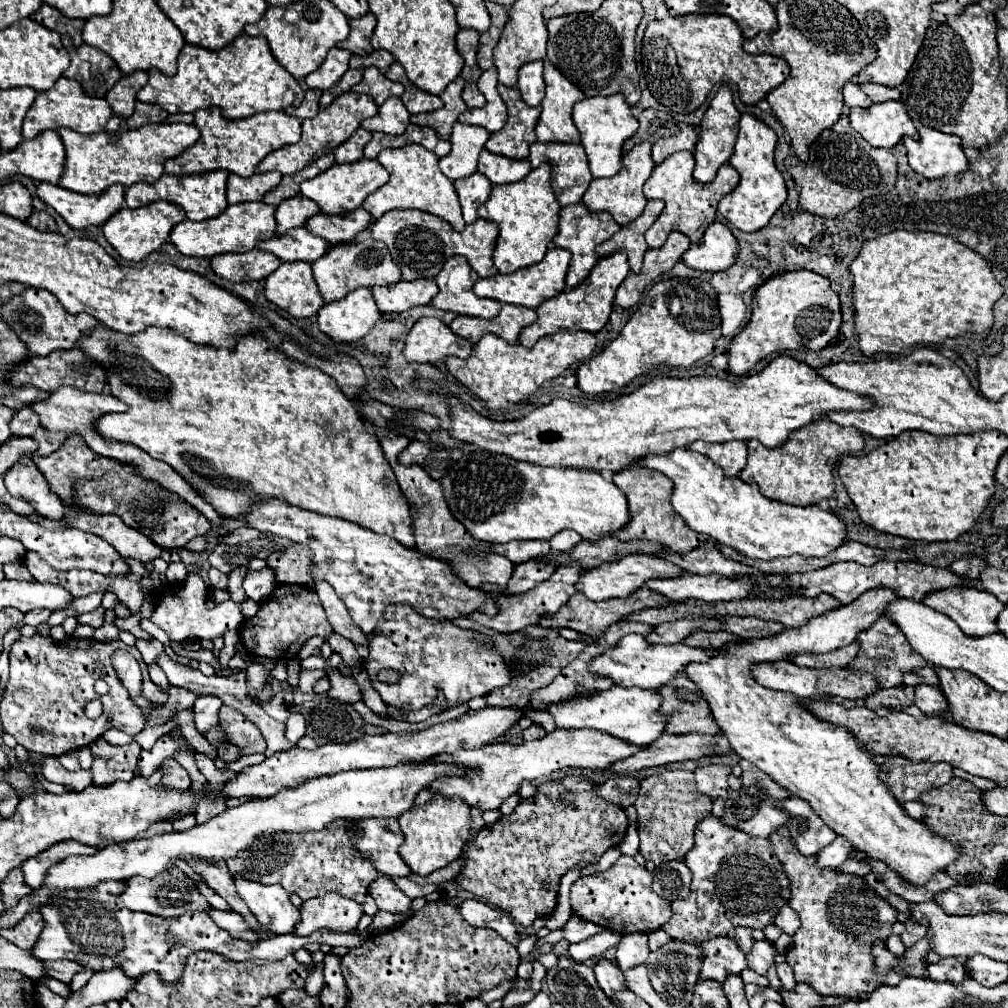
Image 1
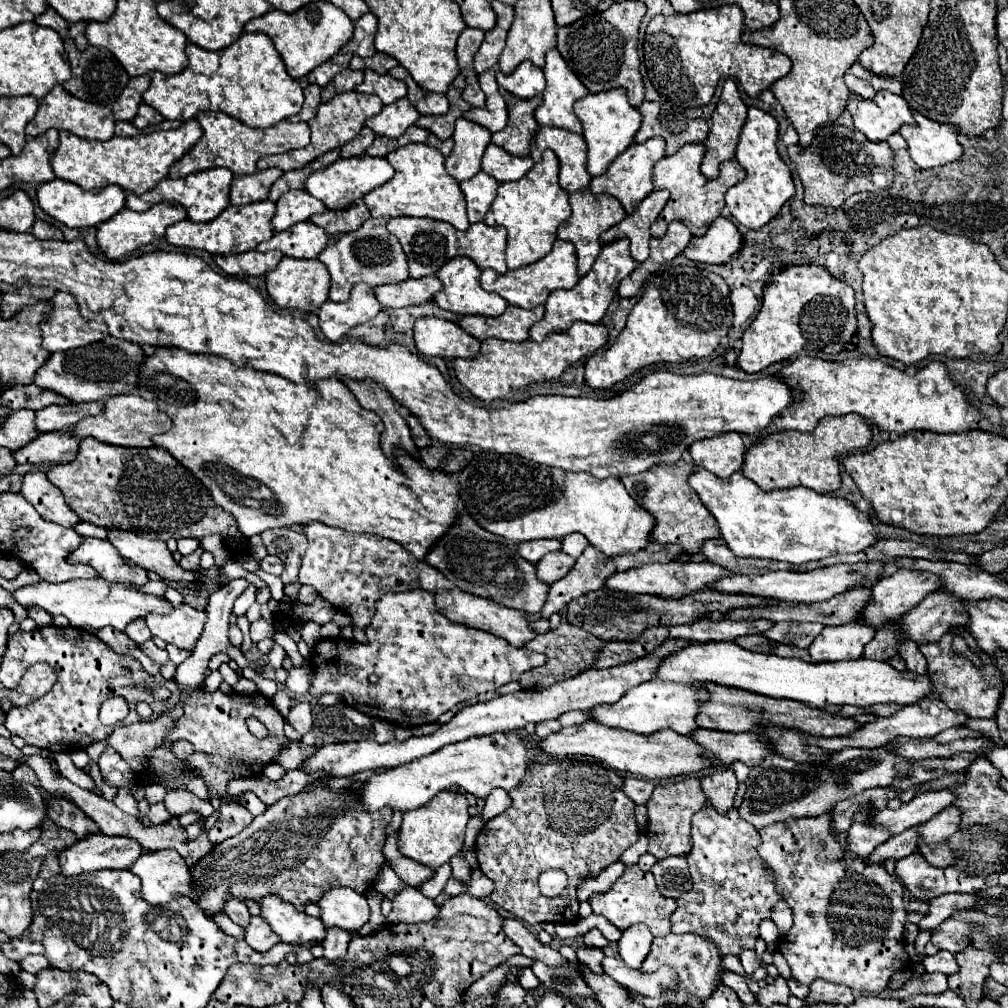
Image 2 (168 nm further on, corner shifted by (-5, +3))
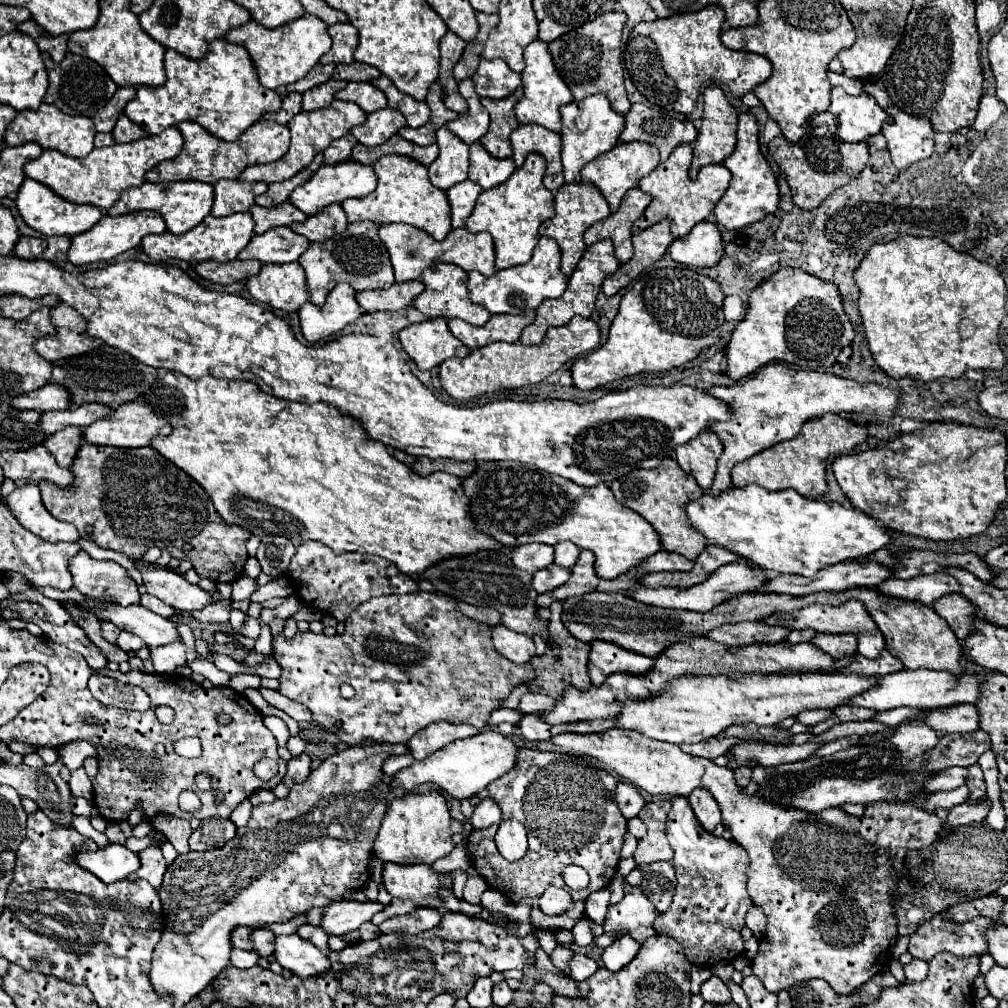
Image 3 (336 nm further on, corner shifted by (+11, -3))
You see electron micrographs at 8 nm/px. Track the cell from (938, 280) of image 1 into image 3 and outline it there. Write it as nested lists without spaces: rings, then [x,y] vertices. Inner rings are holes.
[[[902,236],[886,244],[874,244],[854,272],[860,288],[858,310],[864,336],[876,364],[892,378],[912,376],[924,382],[958,378],[974,368],[1002,368],[1004,354],[998,346],[998,326],[1004,318],[1006,286],[1000,272],[966,252],[956,252],[940,238]]]

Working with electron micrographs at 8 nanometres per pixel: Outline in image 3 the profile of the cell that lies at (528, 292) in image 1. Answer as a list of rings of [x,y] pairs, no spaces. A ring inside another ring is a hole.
[[[540,238],[528,264],[498,270],[488,278],[478,272],[468,274],[470,300],[484,306],[492,314],[522,314],[526,310],[534,310],[542,300],[562,296],[566,290],[566,282],[568,278],[560,270],[560,248],[556,242],[552,242],[552,238]]]

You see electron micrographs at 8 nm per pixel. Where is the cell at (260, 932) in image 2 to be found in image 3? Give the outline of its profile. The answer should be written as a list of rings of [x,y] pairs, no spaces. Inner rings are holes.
[[[252,930],[250,942],[254,944],[254,952],[264,958],[272,956],[272,938],[274,938],[274,934],[268,930]]]

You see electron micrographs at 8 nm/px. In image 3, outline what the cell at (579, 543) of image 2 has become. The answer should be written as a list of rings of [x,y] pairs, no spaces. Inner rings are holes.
[[[558,542],[554,546],[554,564],[572,568],[576,564],[578,554],[580,554],[580,548],[576,548],[572,542]]]

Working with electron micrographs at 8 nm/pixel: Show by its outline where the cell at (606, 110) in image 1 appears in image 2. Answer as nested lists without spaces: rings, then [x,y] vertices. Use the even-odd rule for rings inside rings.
[[[620,88],[608,90],[608,92],[598,92],[598,94],[588,94],[580,100],[576,100],[574,112],[584,126],[582,136],[588,144],[586,170],[590,176],[600,176],[608,168],[608,164],[634,142],[634,136],[640,128],[642,116],[640,116],[638,108],[628,104],[626,92]]]

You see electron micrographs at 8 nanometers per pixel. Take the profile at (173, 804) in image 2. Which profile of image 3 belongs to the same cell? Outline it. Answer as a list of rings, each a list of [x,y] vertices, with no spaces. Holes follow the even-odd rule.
[[[160,814],[156,818],[152,818],[152,826],[164,834],[166,840],[172,842],[172,846],[178,850],[178,854],[186,854],[188,852],[188,838],[192,834],[190,822],[170,816],[170,814]]]

